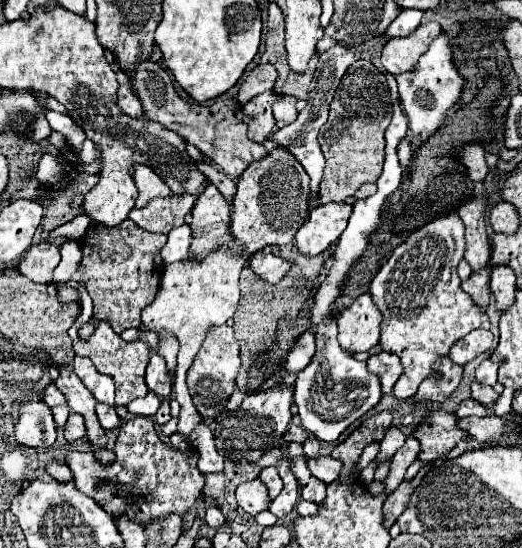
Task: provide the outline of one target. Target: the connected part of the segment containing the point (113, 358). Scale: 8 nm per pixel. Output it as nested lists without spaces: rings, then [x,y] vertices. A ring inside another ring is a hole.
[[[99,321],[97,323],[97,329],[95,333],[85,341],[85,339],[75,339],[73,341],[73,349],[77,355],[83,355],[83,357],[89,357],[97,371],[101,373],[107,373],[113,377],[115,385],[117,385],[117,397],[115,397],[115,403],[117,405],[127,405],[129,401],[137,399],[137,397],[145,397],[149,393],[147,385],[145,385],[145,367],[149,363],[149,357],[151,357],[151,349],[149,345],[143,341],[143,339],[137,339],[137,341],[123,341],[111,327],[109,323],[105,321]]]

